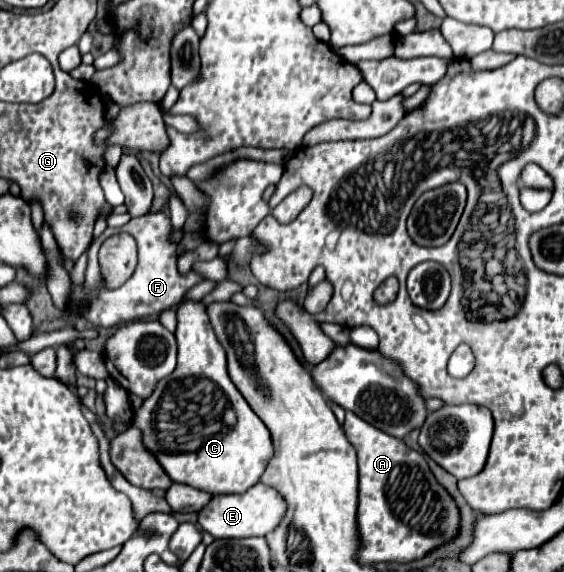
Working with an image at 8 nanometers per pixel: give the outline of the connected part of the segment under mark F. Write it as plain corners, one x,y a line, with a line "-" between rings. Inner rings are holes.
155,212
155,214
147,214
147,218
131,218
131,222
127,222
127,224
125,224
125,226
121,226
119,230
117,230
117,228
105,228
105,232
103,232
103,234
101,234
101,236
99,236
99,238
97,238
97,240
95,240
93,244
91,244
91,248
89,248
89,264
87,264
87,272
85,272
85,296
87,296
87,306
85,306
85,310
83,310
83,314
81,314
81,316
83,316
83,318
85,318
87,322
91,322
91,326
93,326
93,328
97,328
97,330
99,330
99,328
111,328
111,326
121,326
121,324
127,324
127,322
135,322
135,320
143,320
143,318
149,318
149,316
153,316
153,314
157,314
157,312
161,312
161,310
165,310
165,308
175,308
175,306
179,304
179,300
183,300
183,296
185,296
185,294
187,294
187,292
189,292
189,290
191,290
191,288
193,288
195,284
199,284
199,282
203,282
203,280
205,280
205,278
203,278
203,276
201,276
199,272
195,272
195,270
189,270
187,274
179,274
179,268
177,268
177,244
175,244
175,242
171,242
171,234
173,234
173,226
171,226
171,218
169,218
167,214
163,214
163,212
-
119,230
121,230
121,232
129,232
129,234
131,234
131,236
133,236
133,238
137,240
137,248
139,248
139,264
137,264
137,268
135,268
135,272
133,272
133,276
131,276
131,278
129,278
129,280
127,280
127,282
125,282
125,284
123,284
121,288
115,288
115,290
109,290
109,288
103,288
103,276
101,276
101,268
99,268
99,260
97,260
97,252
99,252
99,246
101,246
101,244
103,244
103,242
105,242
105,240
109,238
109,236
113,236
113,234
117,234

